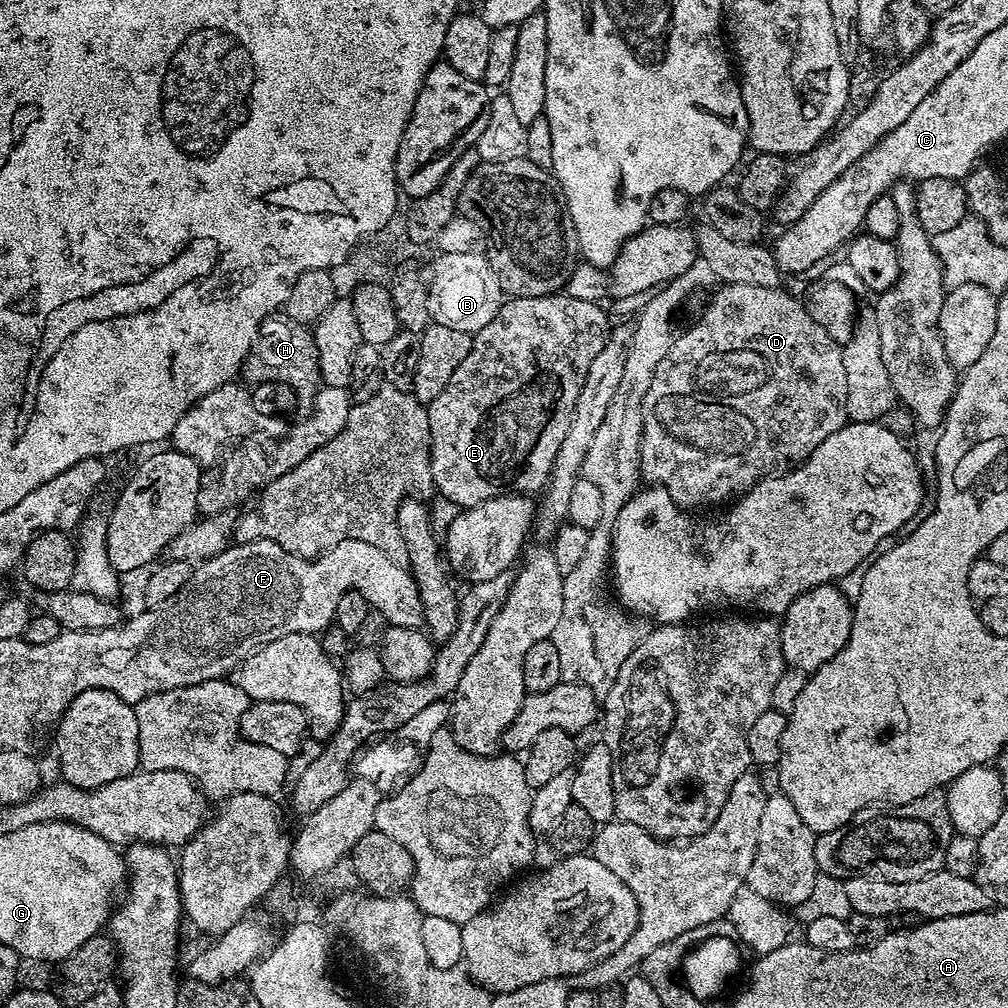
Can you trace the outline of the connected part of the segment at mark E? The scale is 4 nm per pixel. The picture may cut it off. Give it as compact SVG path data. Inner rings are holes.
M567 294L539 296L538 298L517 296L505 299L504 303L500 305L498 314L494 318L490 318L490 322L486 326L482 326L482 330L474 333L470 354L466 354L466 358L458 365L458 370L454 370L454 374L450 378L450 382L446 382L442 394L438 394L438 398L434 398L431 404L427 405L428 417L430 418L430 442L432 443L431 483L436 484L437 490L450 503L457 504L455 506L457 509L473 508L499 496L540 494L545 491L551 478L555 455L558 454L559 447L566 440L567 431L570 430L572 415L575 414L575 403L582 390L583 382L586 381L590 362L597 357L608 338L610 323L608 324L608 316L599 308L600 306L597 301L574 298Z

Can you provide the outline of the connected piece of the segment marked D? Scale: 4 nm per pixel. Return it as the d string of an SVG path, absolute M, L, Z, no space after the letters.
M725 284L717 289L716 297L709 302L700 321L673 339L642 402L644 425L640 443L640 475L649 485L667 490L672 501L684 510L700 510L696 508L703 504L723 505L749 492L759 480L797 468L806 458L810 458L810 454L814 454L814 450L818 450L818 446L822 446L822 442L826 442L826 438L830 438L830 434L849 423L846 410L846 366L842 366L844 349L834 342L834 338L830 338L830 334L826 334L826 330L822 330L822 326L818 326L818 322L814 322L814 318L810 318L807 307L801 301L799 304L790 293L784 292L783 287Z

